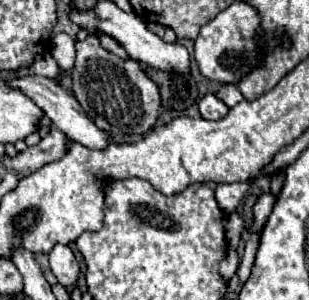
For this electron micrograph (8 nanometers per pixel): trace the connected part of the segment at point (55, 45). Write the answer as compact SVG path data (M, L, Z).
M56 34L52 40L52 56L56 58L58 66L62 68L62 74L70 72L74 68L74 58L76 58L76 48L74 40L68 34Z

